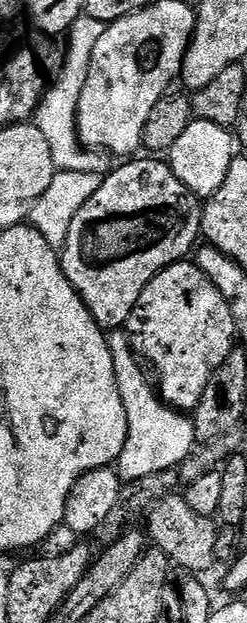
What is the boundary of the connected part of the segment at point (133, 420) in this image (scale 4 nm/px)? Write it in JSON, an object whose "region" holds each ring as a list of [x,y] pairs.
{"region":[[[110,331],[107,339],[121,395],[121,411],[127,414],[127,442],[115,465],[118,476],[122,481],[128,482],[177,467],[195,447],[197,431],[193,428],[192,419],[186,413],[169,407],[161,399],[158,389],[149,385],[149,380],[141,369],[142,361],[135,355],[124,331]]]}

